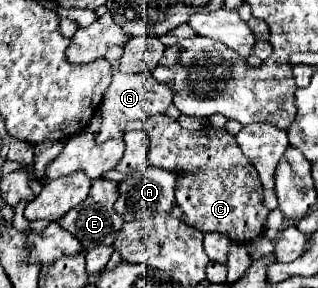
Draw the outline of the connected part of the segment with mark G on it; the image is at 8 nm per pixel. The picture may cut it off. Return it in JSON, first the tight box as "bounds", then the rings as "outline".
{"bounds":[96,72,174,142],"outline":[[[114,72],[112,76],[112,84],[106,90],[102,104],[100,104],[100,114],[102,114],[102,126],[100,132],[96,134],[96,142],[106,142],[110,138],[122,138],[122,128],[126,122],[130,120],[140,120],[146,116],[154,116],[154,114],[164,114],[166,108],[172,104],[174,92],[170,90],[170,86],[154,80],[148,74],[124,74],[124,72]]]}

